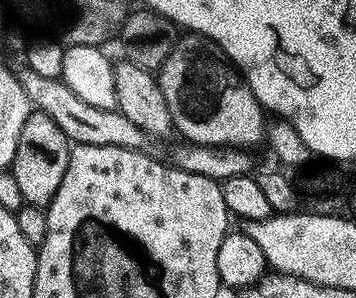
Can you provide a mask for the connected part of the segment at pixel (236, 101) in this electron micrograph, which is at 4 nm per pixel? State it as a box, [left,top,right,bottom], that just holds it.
[158,33,266,149]

